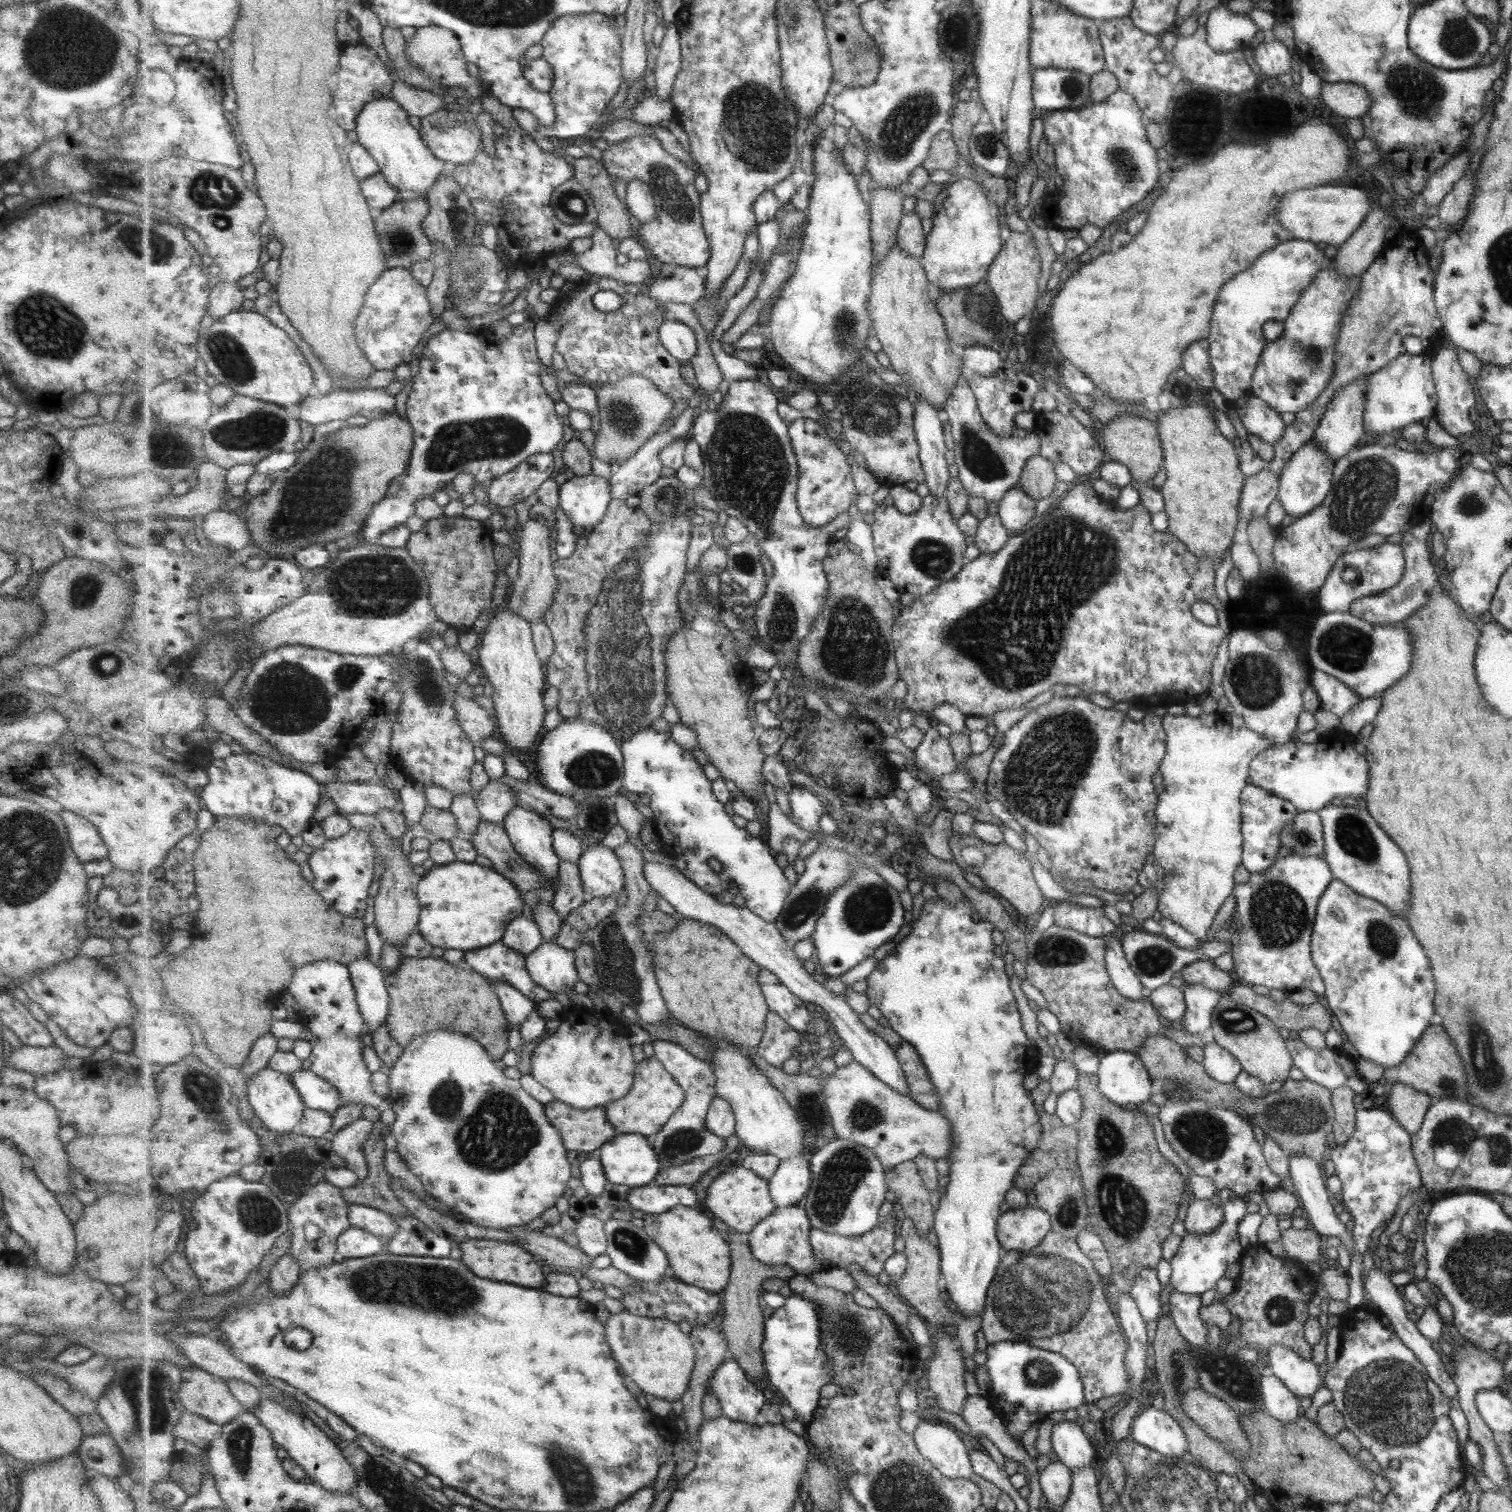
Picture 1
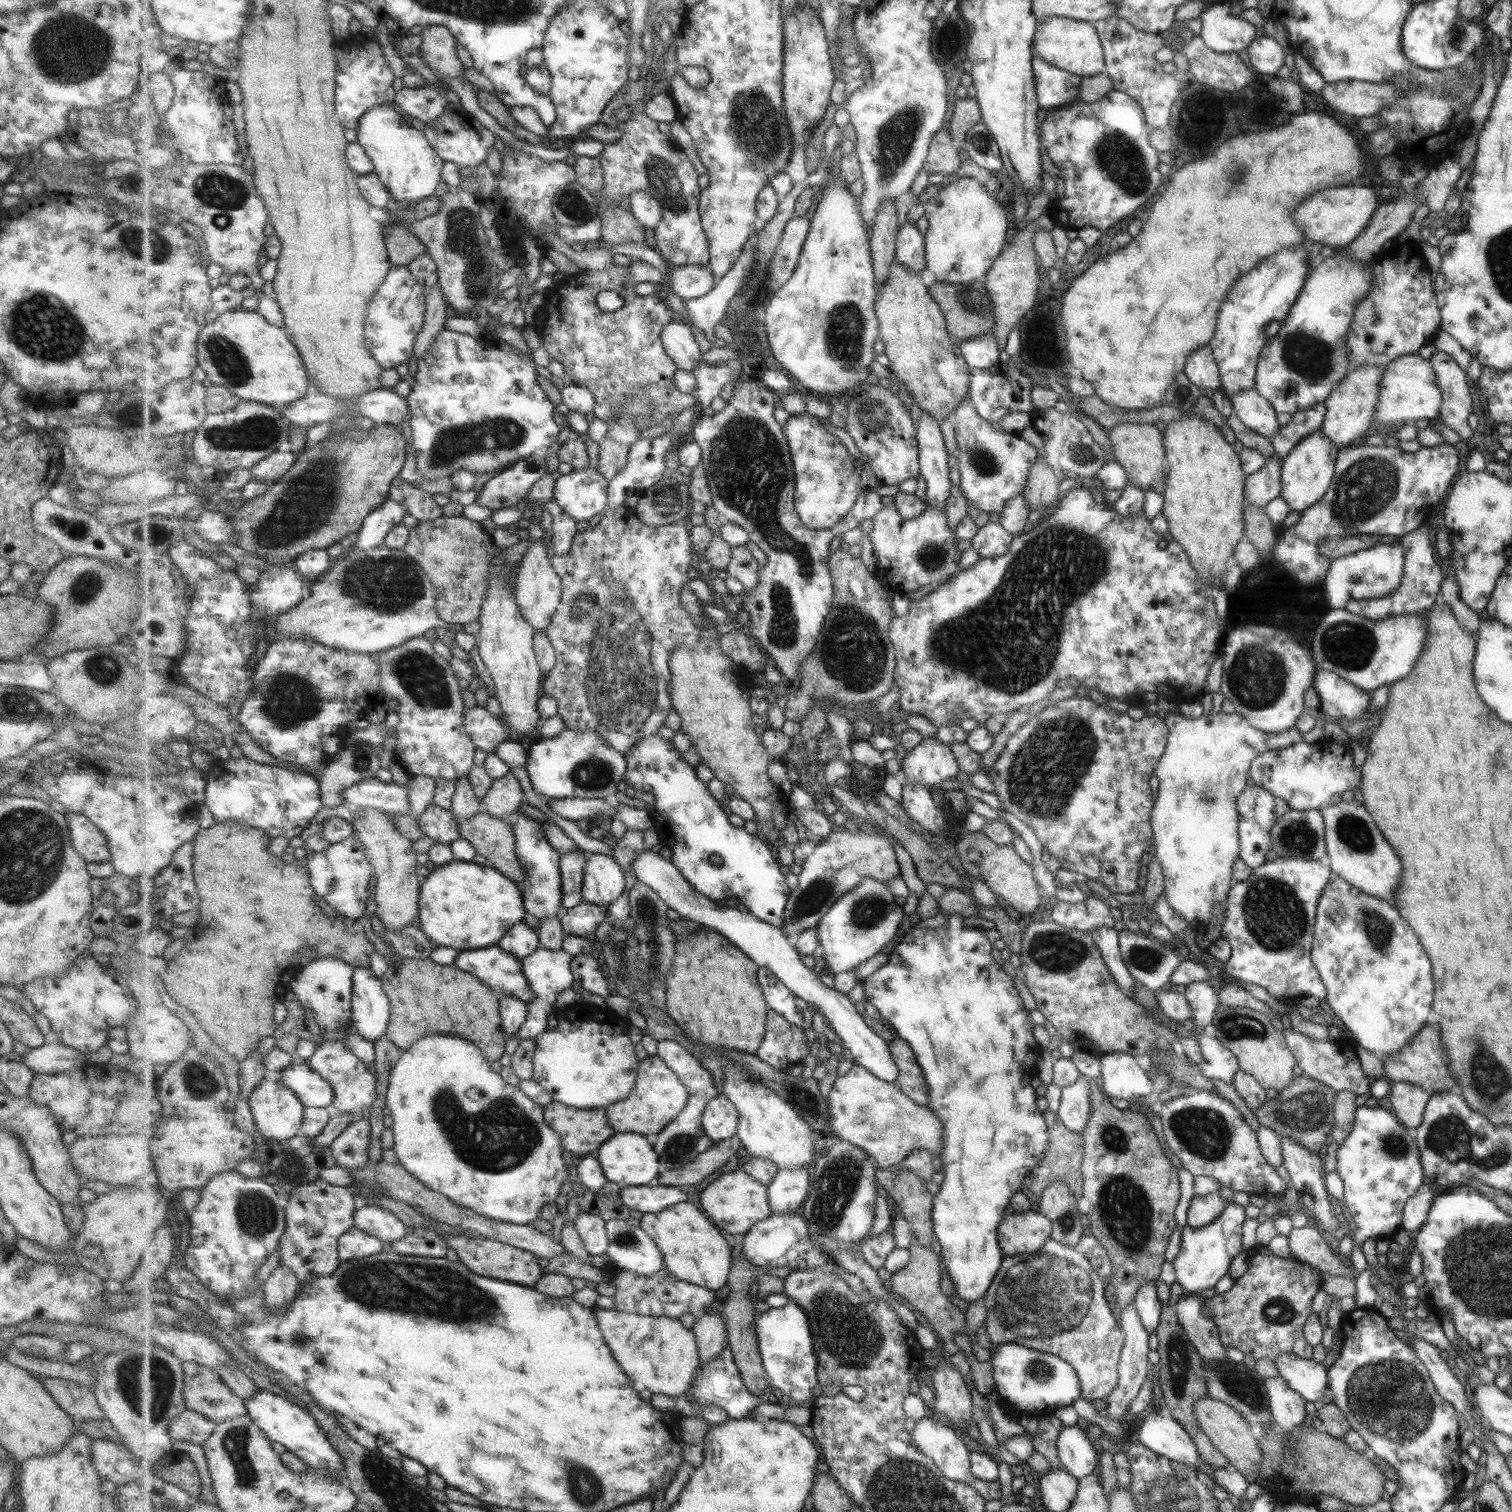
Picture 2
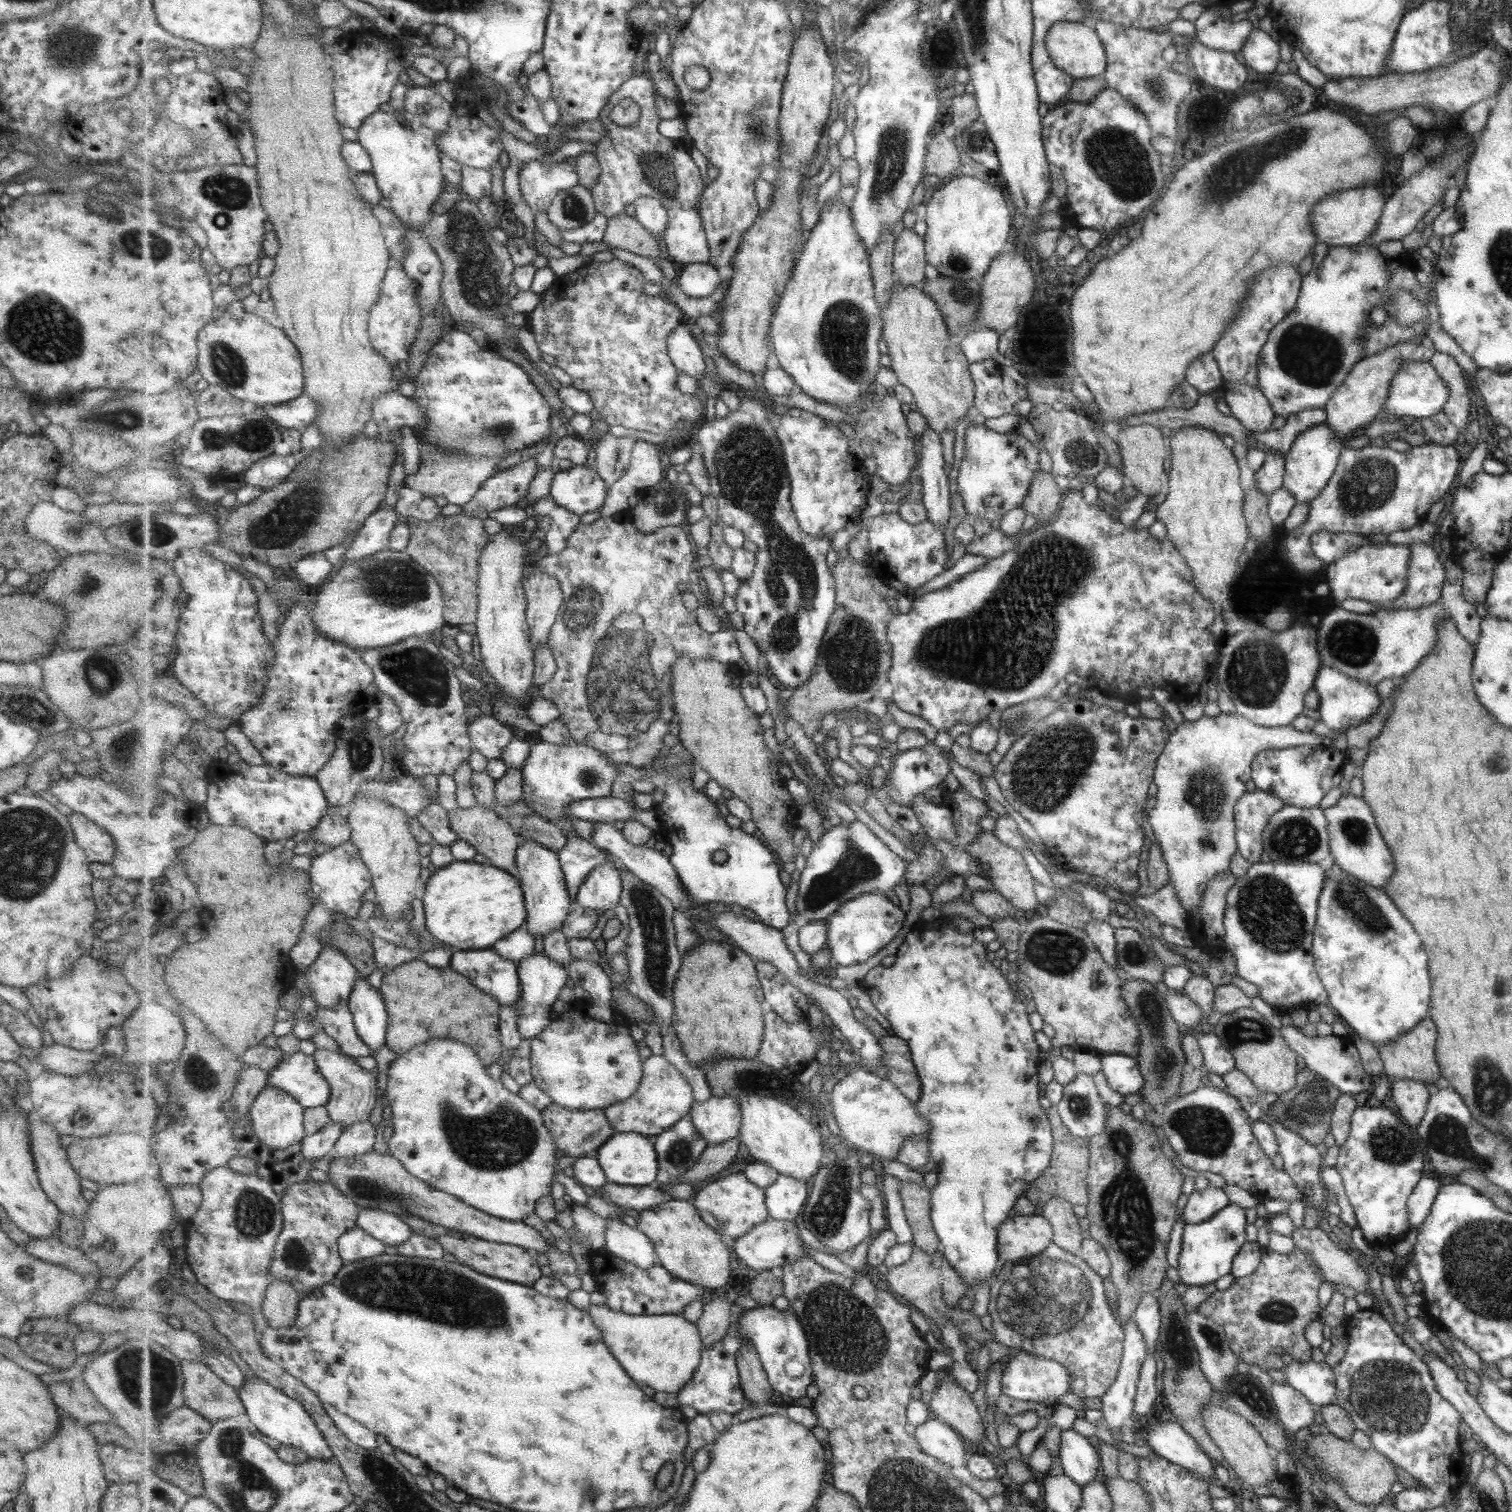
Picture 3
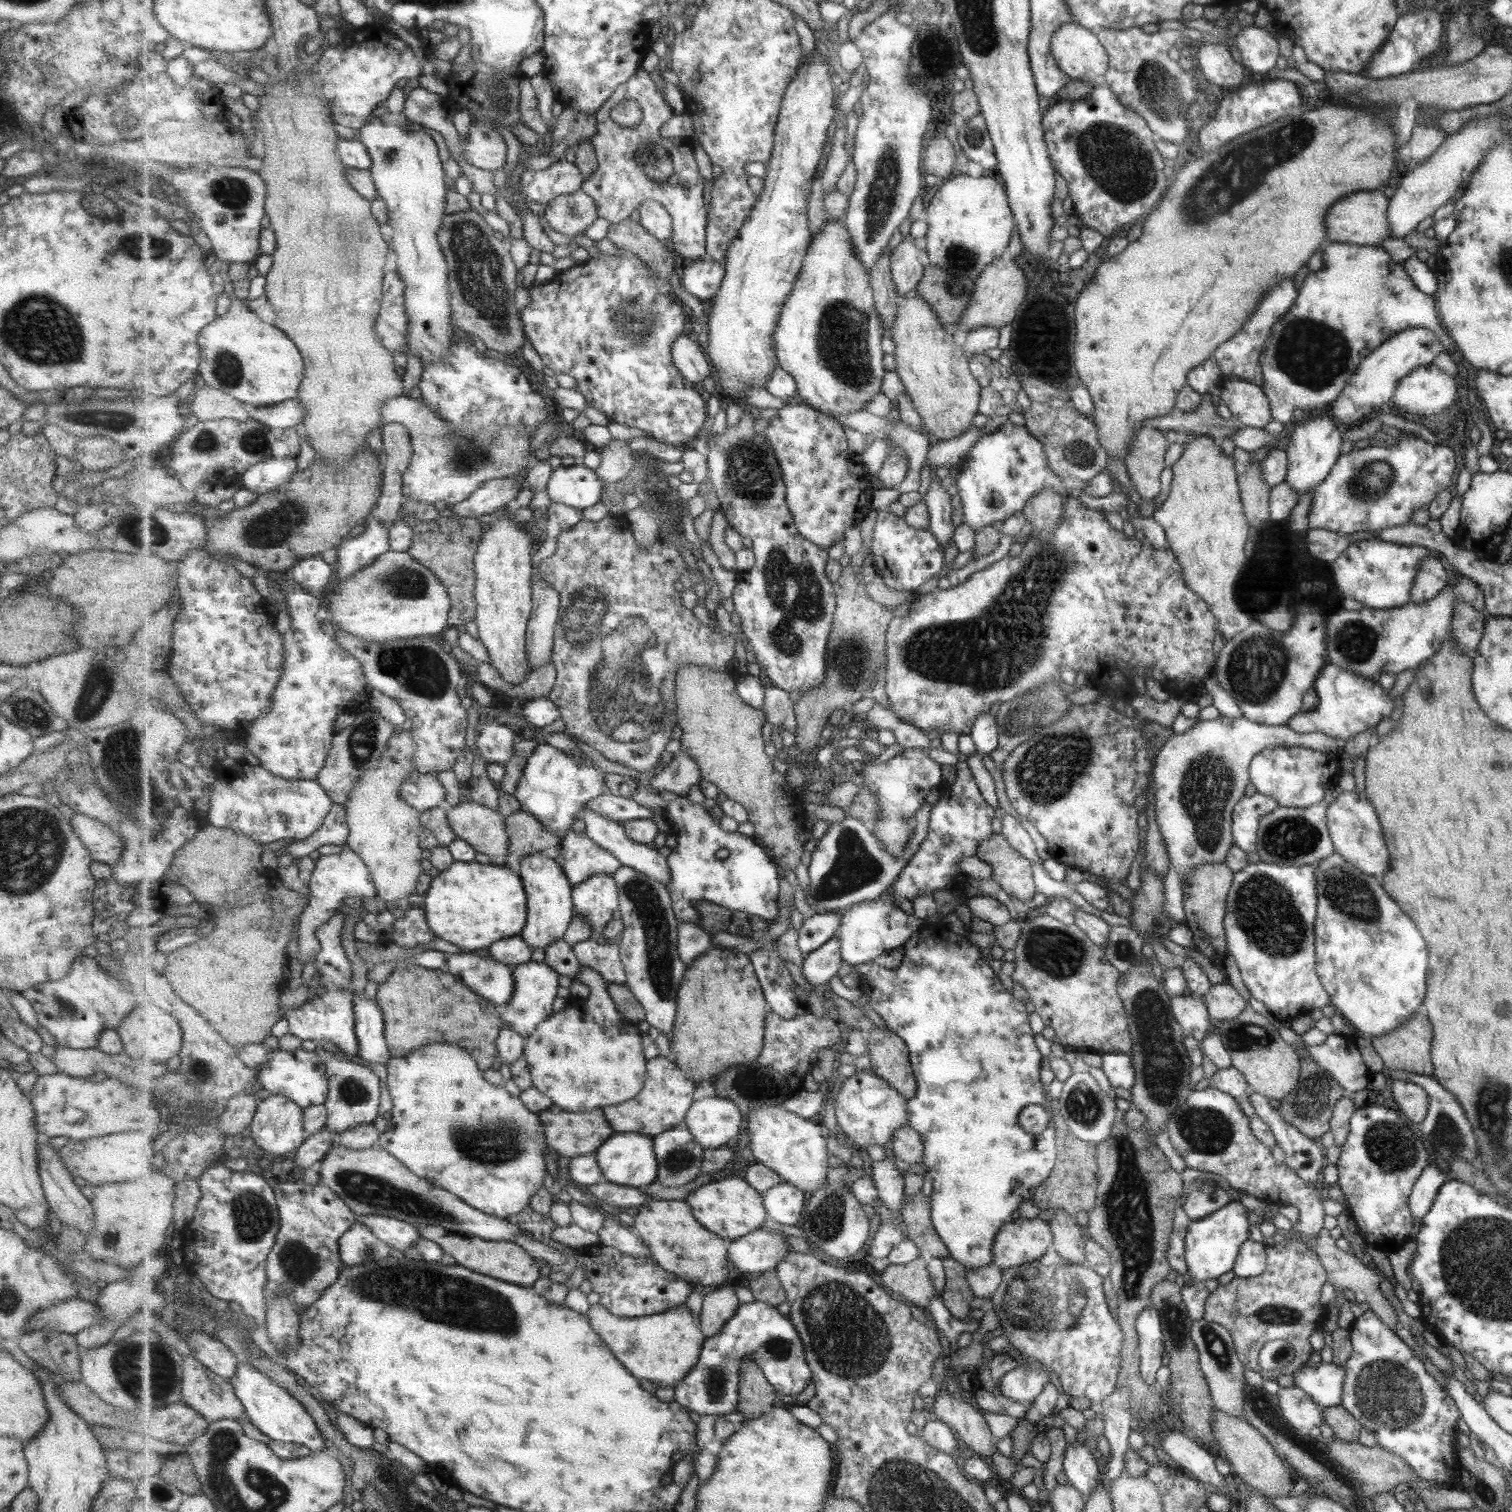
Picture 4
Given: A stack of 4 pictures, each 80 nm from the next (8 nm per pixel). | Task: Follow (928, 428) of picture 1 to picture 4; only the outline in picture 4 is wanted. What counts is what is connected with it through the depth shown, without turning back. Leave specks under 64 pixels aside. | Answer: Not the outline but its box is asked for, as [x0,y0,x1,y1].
[924,462,954,546]

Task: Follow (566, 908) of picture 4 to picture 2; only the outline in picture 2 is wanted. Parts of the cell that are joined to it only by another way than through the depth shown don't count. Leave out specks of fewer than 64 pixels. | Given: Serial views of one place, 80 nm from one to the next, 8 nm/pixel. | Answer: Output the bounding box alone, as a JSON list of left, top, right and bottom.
[513,814,564,919]

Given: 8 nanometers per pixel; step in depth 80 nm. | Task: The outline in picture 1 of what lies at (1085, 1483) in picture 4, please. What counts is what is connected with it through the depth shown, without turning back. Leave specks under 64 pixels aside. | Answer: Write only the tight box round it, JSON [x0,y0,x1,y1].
[1051,1420,1094,1471]

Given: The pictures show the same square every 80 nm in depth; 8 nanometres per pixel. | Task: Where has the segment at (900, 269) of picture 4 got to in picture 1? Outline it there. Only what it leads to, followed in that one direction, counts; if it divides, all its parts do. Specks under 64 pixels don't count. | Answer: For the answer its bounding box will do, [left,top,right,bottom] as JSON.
[898,210,926,259]

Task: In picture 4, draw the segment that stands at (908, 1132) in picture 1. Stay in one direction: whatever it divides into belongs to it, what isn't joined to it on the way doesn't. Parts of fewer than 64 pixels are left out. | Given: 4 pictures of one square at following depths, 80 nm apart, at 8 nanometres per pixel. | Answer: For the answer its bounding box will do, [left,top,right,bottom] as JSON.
[836,1070,910,1147]

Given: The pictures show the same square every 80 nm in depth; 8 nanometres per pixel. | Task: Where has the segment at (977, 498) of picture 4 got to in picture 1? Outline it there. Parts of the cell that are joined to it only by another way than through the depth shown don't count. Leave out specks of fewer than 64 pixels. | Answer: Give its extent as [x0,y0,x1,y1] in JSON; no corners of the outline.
[942,376,1042,505]

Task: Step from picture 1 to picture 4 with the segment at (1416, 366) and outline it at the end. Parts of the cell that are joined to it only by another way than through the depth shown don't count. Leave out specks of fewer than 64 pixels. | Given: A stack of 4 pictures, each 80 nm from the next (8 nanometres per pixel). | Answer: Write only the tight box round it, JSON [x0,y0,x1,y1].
[1391,365,1457,417]

